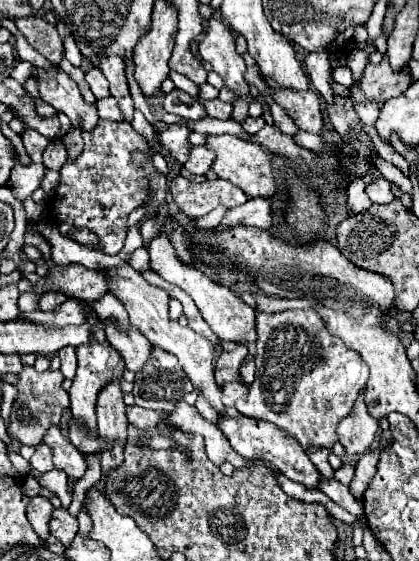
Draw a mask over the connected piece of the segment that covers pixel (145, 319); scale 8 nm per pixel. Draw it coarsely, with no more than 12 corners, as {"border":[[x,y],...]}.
{"border":[[131,266],[107,270],[131,324],[177,356],[223,412],[213,344],[167,316],[169,294]]}

